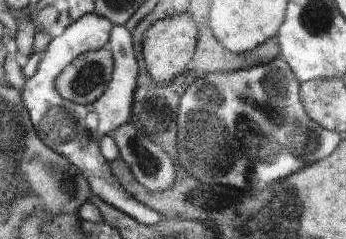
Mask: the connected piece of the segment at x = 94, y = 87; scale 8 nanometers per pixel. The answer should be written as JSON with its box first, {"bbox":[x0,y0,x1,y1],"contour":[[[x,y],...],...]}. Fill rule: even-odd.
{"bbox":[54,46,114,105],"contour":[[[106,46],[70,60],[55,78],[54,86],[63,99],[87,105],[103,95],[113,70],[114,59]]]}

